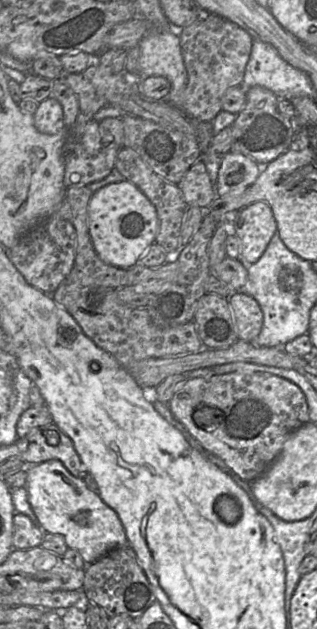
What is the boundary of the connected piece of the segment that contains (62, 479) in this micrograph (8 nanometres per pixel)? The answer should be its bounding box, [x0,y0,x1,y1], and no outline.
[26,460,127,565]

